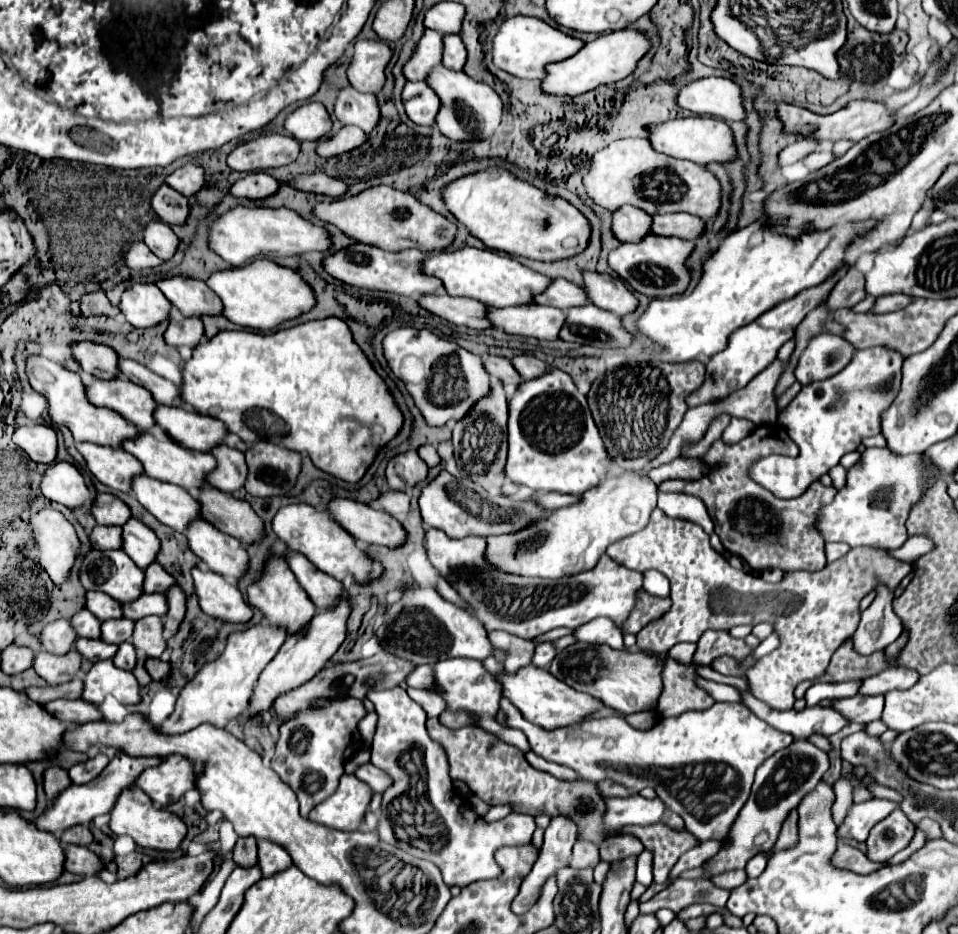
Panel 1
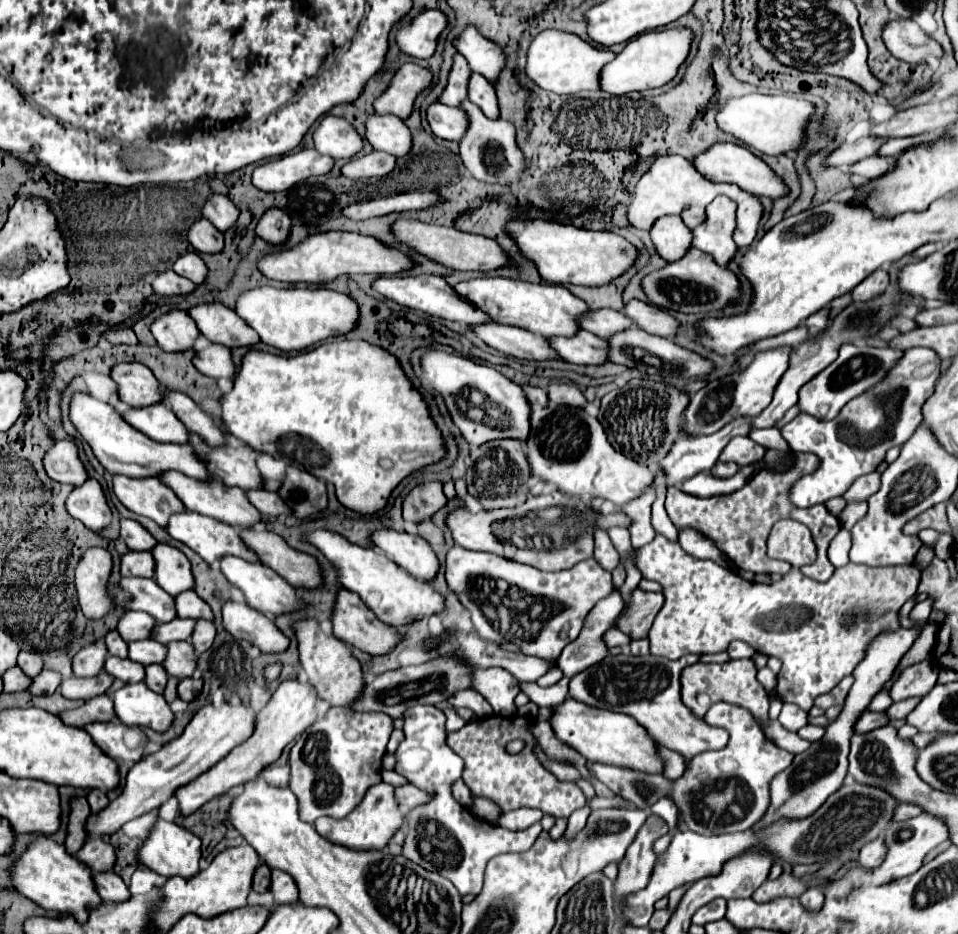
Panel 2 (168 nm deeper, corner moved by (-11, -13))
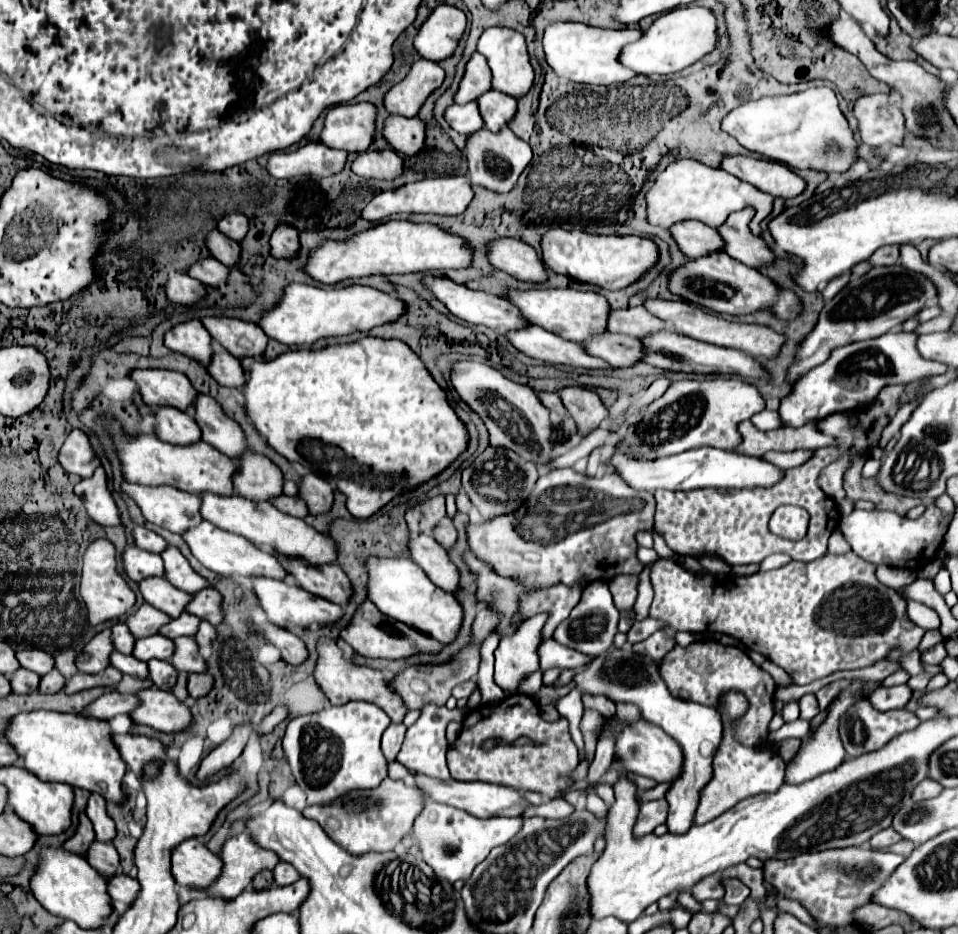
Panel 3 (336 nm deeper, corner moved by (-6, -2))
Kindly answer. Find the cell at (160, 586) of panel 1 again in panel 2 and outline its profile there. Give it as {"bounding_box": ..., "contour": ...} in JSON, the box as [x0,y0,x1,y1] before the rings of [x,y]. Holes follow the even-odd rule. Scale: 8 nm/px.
{"bounding_box":[175,590,213,620],"contour":[[[185,590],[185,592],[179,592],[175,596],[175,608],[177,608],[177,616],[179,618],[207,618],[207,620],[213,620],[213,614],[211,614],[211,608],[207,606],[207,602],[203,602],[193,590]]]}

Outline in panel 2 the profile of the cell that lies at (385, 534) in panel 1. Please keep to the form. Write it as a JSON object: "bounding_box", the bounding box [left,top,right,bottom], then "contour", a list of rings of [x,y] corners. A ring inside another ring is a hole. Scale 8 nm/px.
{"bounding_box":[371,528,439,580],"contour":[[[383,528],[371,534],[371,544],[417,580],[431,580],[439,570],[433,548],[421,536]]]}

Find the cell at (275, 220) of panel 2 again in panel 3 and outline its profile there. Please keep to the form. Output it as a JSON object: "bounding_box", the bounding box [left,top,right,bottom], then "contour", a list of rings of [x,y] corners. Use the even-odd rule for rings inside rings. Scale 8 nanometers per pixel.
{"bounding_box":[270,225,300,259],"contour":[[[280,225],[270,237],[272,245],[272,257],[276,259],[294,259],[300,251],[300,241],[298,241],[298,231],[290,225]]]}

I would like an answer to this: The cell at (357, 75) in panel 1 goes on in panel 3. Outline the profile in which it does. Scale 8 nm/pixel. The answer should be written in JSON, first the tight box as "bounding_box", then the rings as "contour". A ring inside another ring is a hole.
{"bounding_box":[384,59,444,117],"contour":[[[420,59],[412,65],[410,73],[396,83],[384,97],[388,113],[402,117],[416,117],[428,99],[444,83],[444,71],[434,61]]]}

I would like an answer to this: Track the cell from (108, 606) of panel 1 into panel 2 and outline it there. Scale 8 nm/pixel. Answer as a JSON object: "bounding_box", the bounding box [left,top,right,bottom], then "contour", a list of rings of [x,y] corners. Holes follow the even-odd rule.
{"bounding_box":[117,612,155,642],"contour":[[[125,612],[117,622],[117,632],[125,642],[131,640],[143,640],[149,638],[151,626],[155,626],[155,620],[147,612]]]}

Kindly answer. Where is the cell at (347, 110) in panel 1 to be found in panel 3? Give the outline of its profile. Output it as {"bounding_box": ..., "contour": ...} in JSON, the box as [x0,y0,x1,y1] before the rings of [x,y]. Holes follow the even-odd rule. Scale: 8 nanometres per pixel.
{"bounding_box":[382,115,426,155],"contour":[[[390,115],[382,133],[388,139],[388,143],[402,155],[416,155],[424,149],[426,143],[424,123],[418,117],[406,119],[400,115]]]}

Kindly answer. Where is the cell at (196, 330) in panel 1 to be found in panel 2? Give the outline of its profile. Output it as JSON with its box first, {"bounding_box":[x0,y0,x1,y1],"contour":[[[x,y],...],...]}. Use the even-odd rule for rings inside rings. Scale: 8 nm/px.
{"bounding_box":[193,344,233,378],"contour":[[[211,344],[193,356],[193,366],[199,368],[203,374],[211,378],[231,378],[233,362],[231,362],[231,352],[227,346],[221,344]]]}

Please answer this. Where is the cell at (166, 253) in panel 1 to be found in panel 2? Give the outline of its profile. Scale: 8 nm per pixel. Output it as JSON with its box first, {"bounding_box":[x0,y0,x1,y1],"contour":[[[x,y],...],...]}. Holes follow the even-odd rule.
{"bounding_box":[173,252,207,284],"contour":[[[189,252],[189,254],[179,256],[173,262],[173,270],[177,274],[189,278],[195,284],[201,284],[205,280],[205,276],[207,276],[207,266],[205,266],[205,262],[195,252]]]}

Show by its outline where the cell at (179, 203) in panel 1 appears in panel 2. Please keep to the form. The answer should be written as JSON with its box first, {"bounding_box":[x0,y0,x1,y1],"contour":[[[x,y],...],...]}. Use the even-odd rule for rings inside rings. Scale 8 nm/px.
{"bounding_box":[187,218,223,254],"contour":[[[197,218],[189,226],[187,240],[197,252],[215,254],[219,252],[219,248],[223,248],[223,234],[207,218]]]}

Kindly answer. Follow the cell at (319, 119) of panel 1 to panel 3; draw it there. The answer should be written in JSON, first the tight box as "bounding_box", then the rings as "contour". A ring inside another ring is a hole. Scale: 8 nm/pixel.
{"bounding_box":[320,103,376,153],"contour":[[[346,103],[328,109],[320,139],[332,149],[362,153],[368,151],[368,147],[374,143],[374,131],[376,105]]]}

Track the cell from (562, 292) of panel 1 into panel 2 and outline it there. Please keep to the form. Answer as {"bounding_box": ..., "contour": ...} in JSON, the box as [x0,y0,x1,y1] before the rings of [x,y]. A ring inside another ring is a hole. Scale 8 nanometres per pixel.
{"bounding_box":[579,308,633,338],"contour":[[[599,308],[599,310],[587,310],[579,316],[579,326],[583,330],[591,330],[593,334],[605,338],[609,334],[615,334],[619,330],[623,330],[625,326],[631,326],[633,322],[625,318],[625,314],[617,312],[617,310],[607,310],[607,308]]]}

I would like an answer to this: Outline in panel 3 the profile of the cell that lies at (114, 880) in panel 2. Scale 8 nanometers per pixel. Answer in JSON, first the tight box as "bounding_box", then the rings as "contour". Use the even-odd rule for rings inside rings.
{"bounding_box":[108,875,140,905],"contour":[[[114,875],[108,881],[108,893],[112,899],[122,901],[124,905],[132,905],[140,893],[140,883],[128,875]]]}

